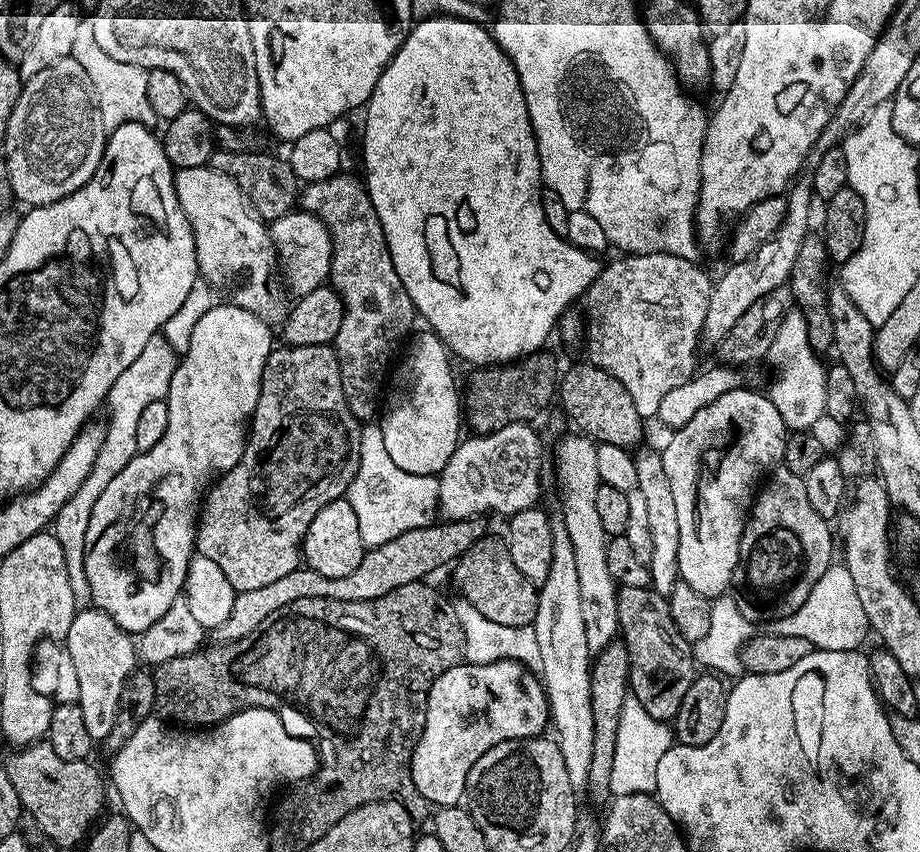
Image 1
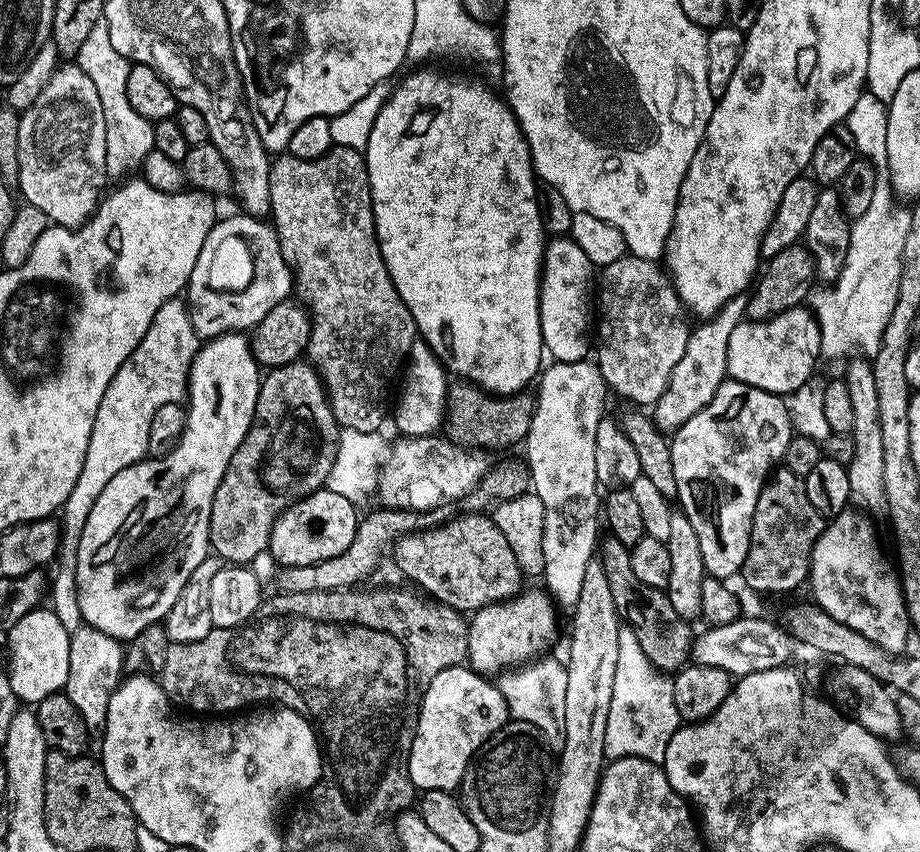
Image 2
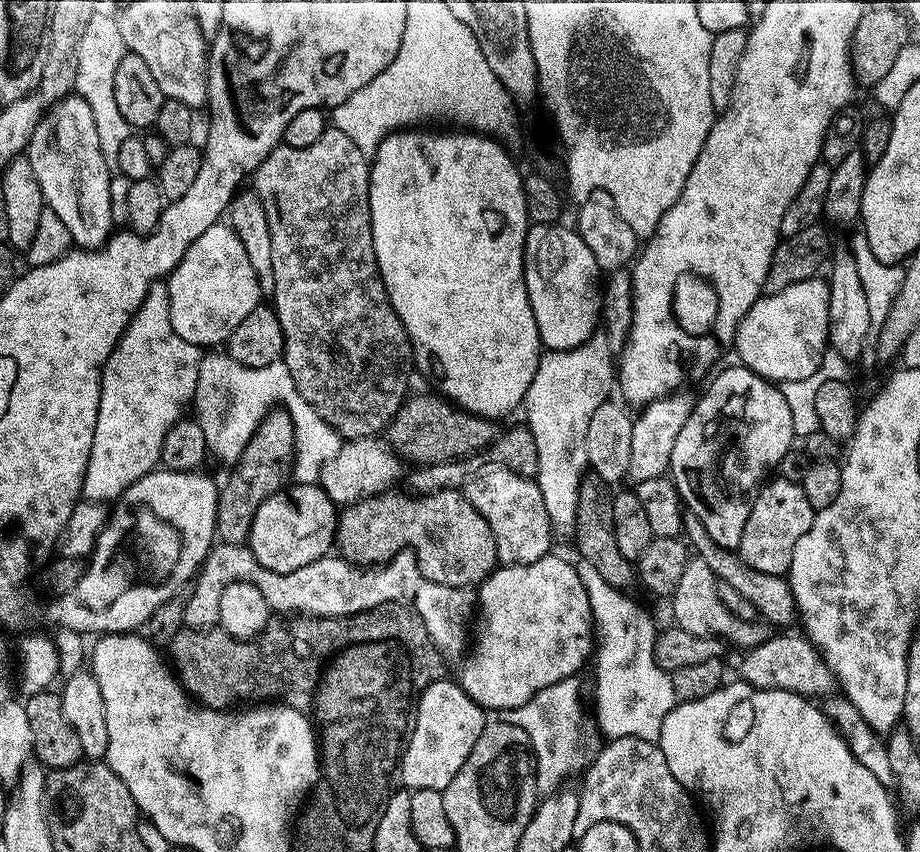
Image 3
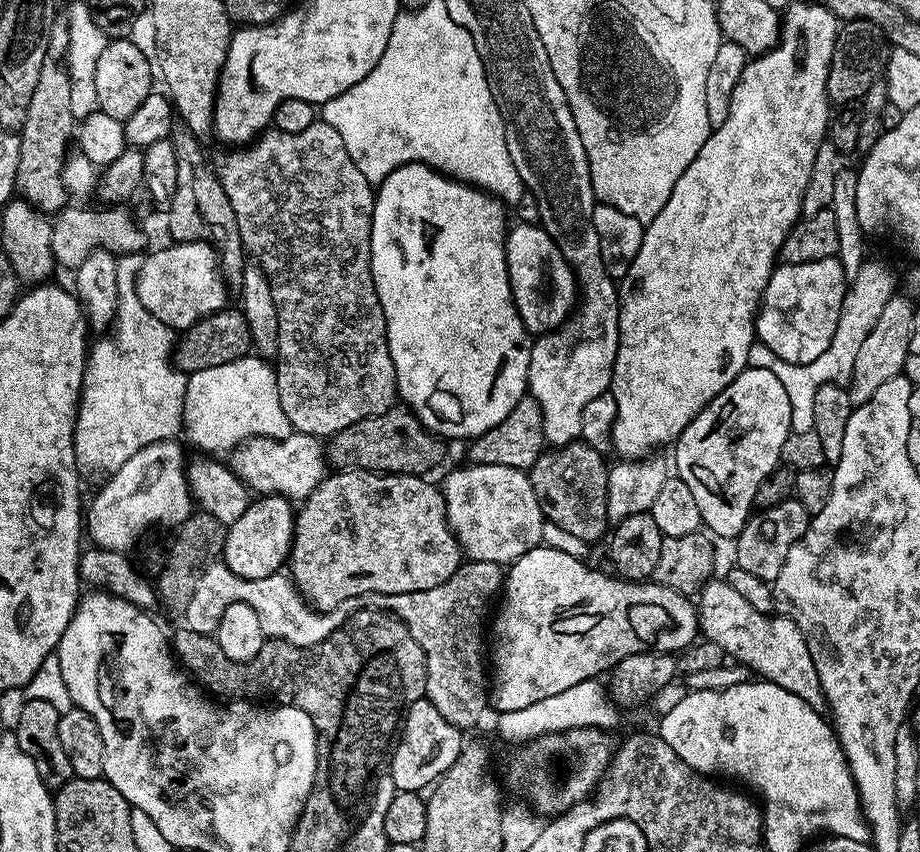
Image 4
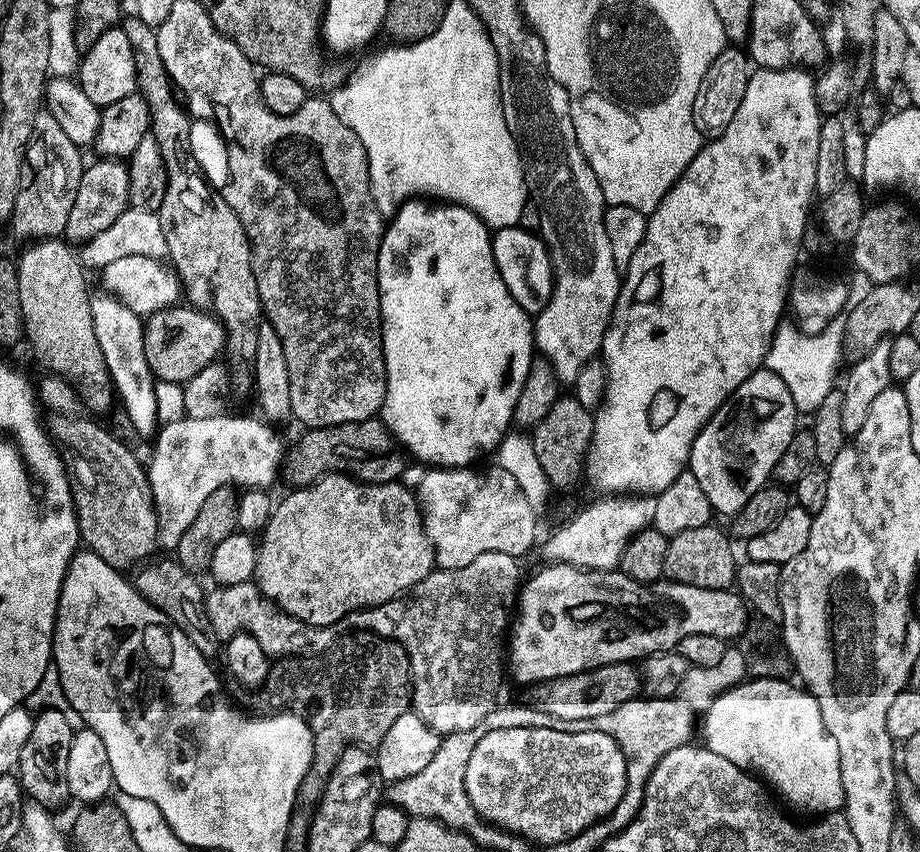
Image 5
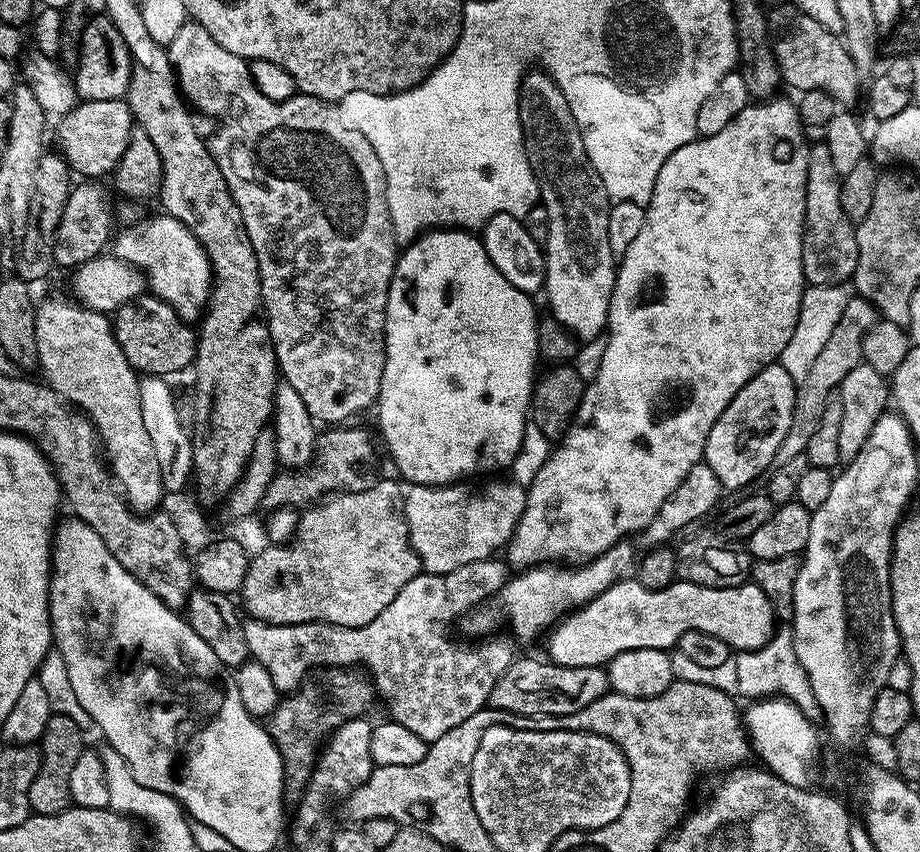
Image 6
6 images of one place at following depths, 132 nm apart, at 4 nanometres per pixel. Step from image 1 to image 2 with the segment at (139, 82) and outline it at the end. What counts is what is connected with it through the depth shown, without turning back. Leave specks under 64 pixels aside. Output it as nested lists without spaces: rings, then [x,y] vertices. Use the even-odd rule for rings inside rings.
[[[100,17],[90,30],[89,37],[82,42],[82,48],[76,59],[76,65],[89,75],[91,82],[98,89],[99,101],[102,104],[103,118],[106,121],[106,166],[109,177],[119,178],[129,175],[130,170],[141,167],[146,154],[155,151],[154,124],[142,118],[126,96],[126,81],[129,78],[131,61],[111,45],[110,30],[106,22]]]

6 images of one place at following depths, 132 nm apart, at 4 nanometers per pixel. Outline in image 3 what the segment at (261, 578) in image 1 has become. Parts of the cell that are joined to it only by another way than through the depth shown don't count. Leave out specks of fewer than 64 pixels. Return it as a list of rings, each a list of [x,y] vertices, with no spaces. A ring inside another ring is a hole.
[[[277,406],[258,426],[246,450],[242,450],[240,459],[231,469],[232,477],[219,489],[216,502],[216,535],[221,541],[224,539],[230,546],[243,545],[247,541],[258,506],[262,506],[264,499],[272,493],[281,491],[285,483],[284,471],[295,452],[296,431],[292,429],[292,418],[287,410]]]

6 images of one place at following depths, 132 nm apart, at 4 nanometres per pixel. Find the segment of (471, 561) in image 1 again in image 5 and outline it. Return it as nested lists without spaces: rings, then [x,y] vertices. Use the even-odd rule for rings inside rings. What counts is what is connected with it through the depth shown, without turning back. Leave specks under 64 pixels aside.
[[[329,474],[305,488],[289,491],[289,496],[273,507],[271,519],[258,536],[254,583],[264,599],[271,600],[287,616],[324,630],[351,612],[375,610],[423,582],[434,571],[434,560],[422,547],[417,529],[408,528],[403,516],[404,492],[396,487],[400,486],[366,484],[350,476]]]

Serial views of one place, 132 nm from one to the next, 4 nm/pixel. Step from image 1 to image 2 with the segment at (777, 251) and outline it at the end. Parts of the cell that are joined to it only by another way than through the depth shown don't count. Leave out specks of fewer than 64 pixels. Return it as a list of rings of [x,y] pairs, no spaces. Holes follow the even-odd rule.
[[[744,294],[730,298],[730,302],[726,302],[713,316],[697,323],[700,325],[697,328],[695,325],[689,331],[686,350],[682,358],[678,358],[678,366],[674,366],[662,398],[658,398],[654,406],[654,421],[664,434],[675,433],[686,422],[690,422],[690,418],[694,418],[694,414],[698,414],[698,410],[702,410],[710,402],[710,398],[714,398],[718,386],[726,379],[730,334],[739,323],[746,320],[748,299]]]

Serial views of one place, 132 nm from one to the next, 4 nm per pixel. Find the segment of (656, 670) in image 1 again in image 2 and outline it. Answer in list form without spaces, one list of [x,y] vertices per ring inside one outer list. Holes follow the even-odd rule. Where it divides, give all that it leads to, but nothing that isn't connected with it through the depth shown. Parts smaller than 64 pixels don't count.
[[[611,534],[599,541],[598,558],[602,562],[602,570],[606,570],[606,582],[610,586],[610,595],[614,598],[616,613],[637,635],[646,658],[661,673],[675,674],[684,668],[690,660],[694,632],[693,629],[688,629],[689,621],[678,615],[674,606],[670,606],[667,591],[646,586],[646,582],[642,582],[642,578],[634,574],[631,551]]]

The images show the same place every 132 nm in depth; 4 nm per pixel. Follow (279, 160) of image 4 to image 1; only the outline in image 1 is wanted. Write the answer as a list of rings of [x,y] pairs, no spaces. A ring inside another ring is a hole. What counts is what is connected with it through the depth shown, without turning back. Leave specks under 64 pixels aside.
[[[344,175],[305,183],[298,200],[303,211],[313,212],[332,236],[330,284],[344,303],[342,327],[334,341],[342,370],[342,390],[356,419],[368,422],[376,411],[381,411],[380,391],[384,388],[384,375],[396,352],[396,343],[411,330],[412,319],[415,321],[418,313],[410,294],[406,294],[406,286],[402,286],[402,278],[398,278],[398,270],[394,270],[382,222],[378,222],[363,179],[359,175]]]

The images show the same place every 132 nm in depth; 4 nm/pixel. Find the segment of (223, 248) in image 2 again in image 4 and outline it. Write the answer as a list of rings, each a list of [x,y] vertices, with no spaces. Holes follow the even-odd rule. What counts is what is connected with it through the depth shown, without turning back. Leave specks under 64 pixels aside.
[[[185,240],[169,245],[169,248],[160,248],[144,256],[142,270],[136,276],[136,293],[142,306],[146,306],[158,322],[166,322],[166,326],[174,330],[183,330],[223,310],[229,303],[230,289],[212,245],[202,240]]]

